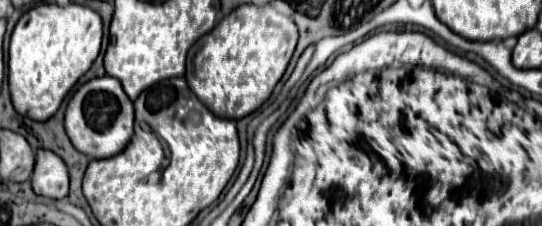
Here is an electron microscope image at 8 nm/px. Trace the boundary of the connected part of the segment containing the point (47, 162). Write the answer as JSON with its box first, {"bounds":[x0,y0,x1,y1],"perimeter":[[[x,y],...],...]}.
{"bounds":[31,150,69,198],"perimeter":[[[37,150],[35,172],[31,176],[33,192],[47,198],[65,198],[69,192],[69,172],[63,160],[51,150]]]}

